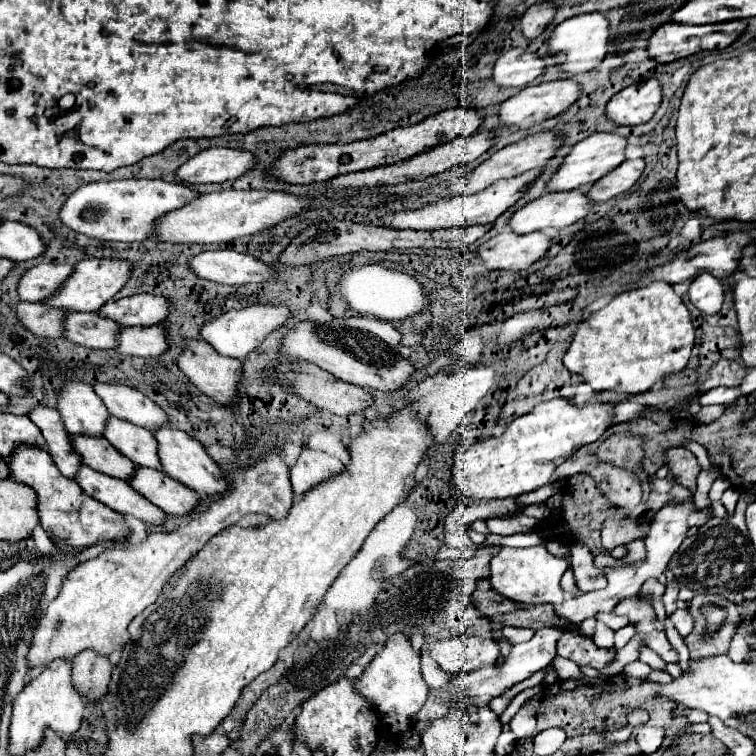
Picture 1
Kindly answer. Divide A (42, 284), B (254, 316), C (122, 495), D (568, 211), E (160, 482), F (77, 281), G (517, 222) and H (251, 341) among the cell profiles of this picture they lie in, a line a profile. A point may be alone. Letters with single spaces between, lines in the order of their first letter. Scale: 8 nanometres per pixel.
A
B H
C
D G
E
F

